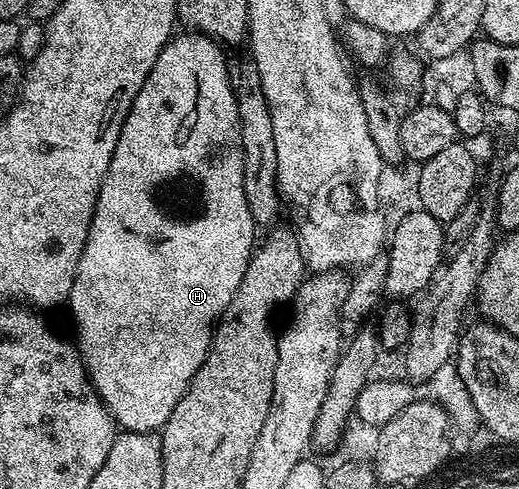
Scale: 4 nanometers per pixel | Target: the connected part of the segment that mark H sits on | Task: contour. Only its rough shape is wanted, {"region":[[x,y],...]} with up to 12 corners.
{"region":[[177,34],[66,304],[117,428],[159,432],[258,228],[225,48]]}

